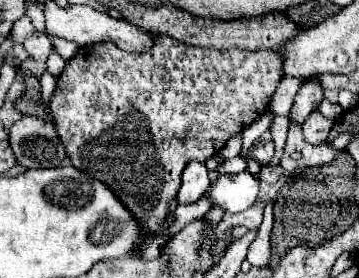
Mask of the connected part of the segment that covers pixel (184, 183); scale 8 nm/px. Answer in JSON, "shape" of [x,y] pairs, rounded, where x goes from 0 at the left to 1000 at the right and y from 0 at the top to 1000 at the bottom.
{"shape":[[[549,576],[526,583],[510,612],[510,633],[504,633],[504,676],[493,698],[499,734],[549,727],[577,691],[577,669],[582,669],[577,597],[565,583],[549,583]]]}

